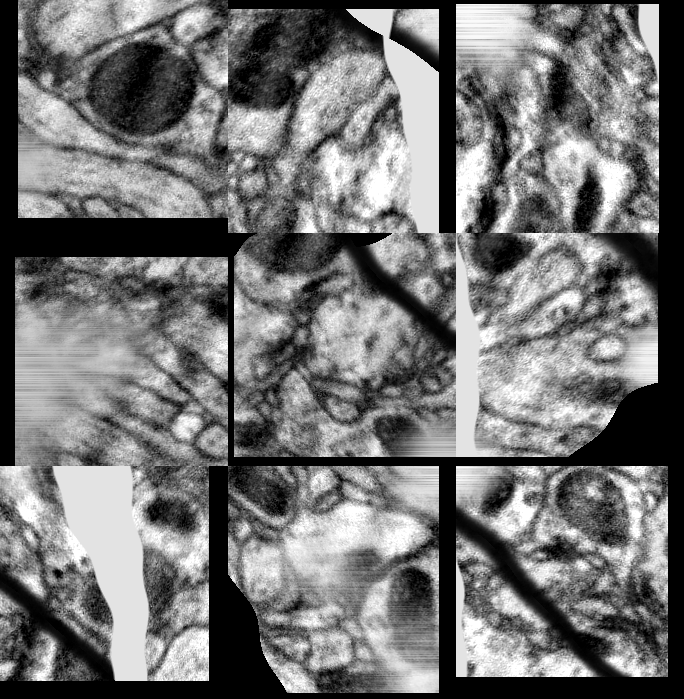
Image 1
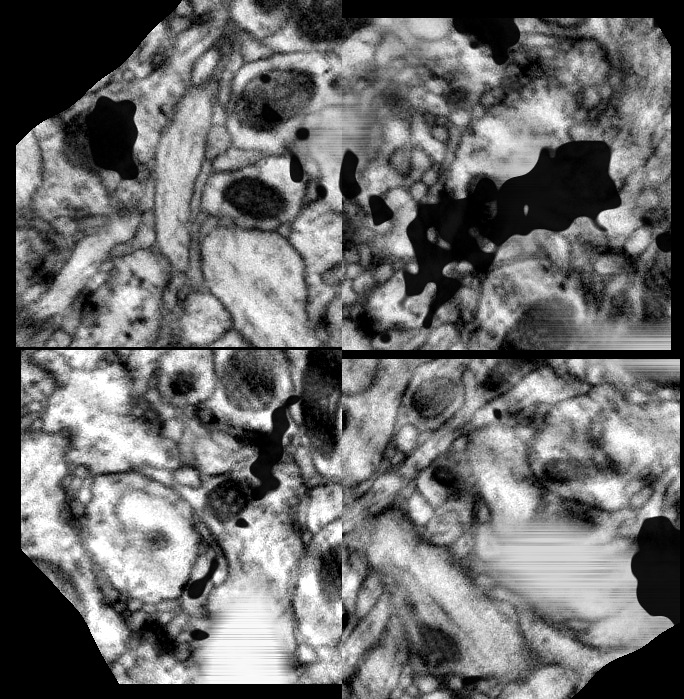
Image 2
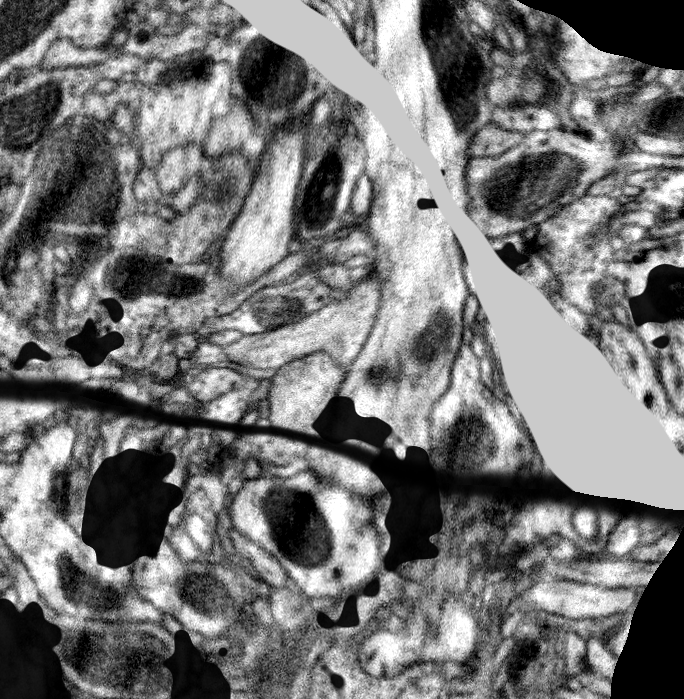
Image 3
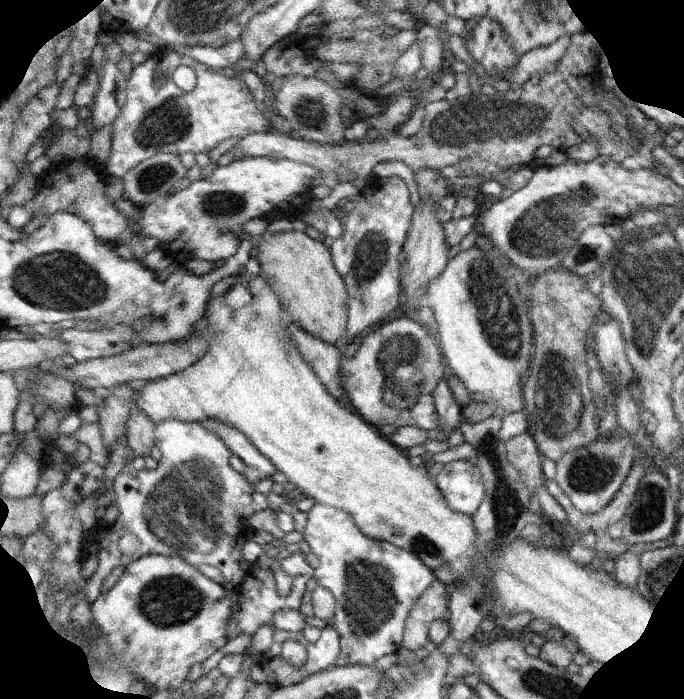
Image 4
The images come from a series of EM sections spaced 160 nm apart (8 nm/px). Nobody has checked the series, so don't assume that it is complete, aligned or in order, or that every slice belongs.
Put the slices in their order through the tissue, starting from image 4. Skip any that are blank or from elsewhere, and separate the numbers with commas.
4, 3, 2, 1

